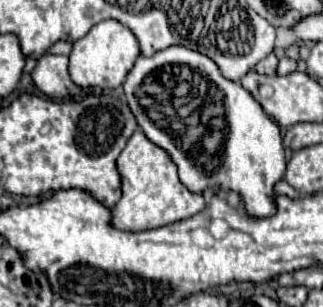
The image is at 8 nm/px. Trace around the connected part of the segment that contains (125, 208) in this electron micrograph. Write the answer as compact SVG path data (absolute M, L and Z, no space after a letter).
M135 129L125 149L117 157L117 169L123 181L123 197L113 207L113 225L123 231L143 231L153 227L163 227L189 215L195 215L205 207L201 193L191 193L177 177L177 165L171 161L169 153L155 143L151 143L141 129Z

